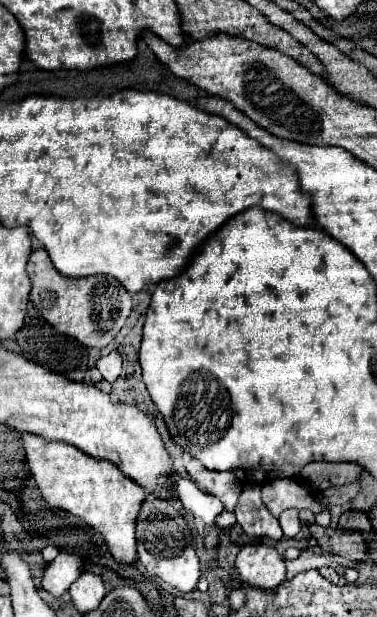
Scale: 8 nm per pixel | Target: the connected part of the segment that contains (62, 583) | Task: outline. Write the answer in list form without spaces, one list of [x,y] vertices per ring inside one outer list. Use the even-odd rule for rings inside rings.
[[[59,551],[59,555],[45,567],[43,589],[53,597],[61,597],[81,575],[81,559],[75,553]]]

